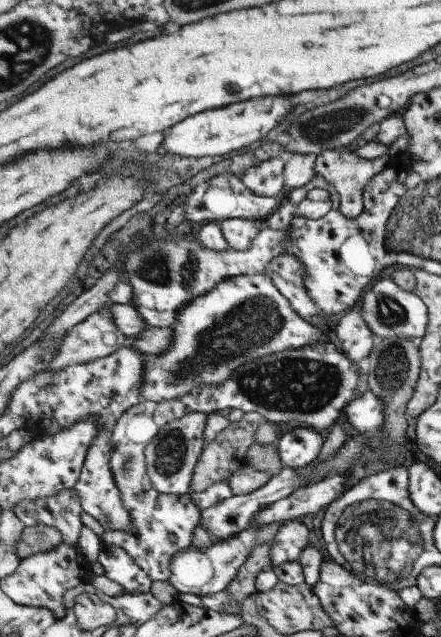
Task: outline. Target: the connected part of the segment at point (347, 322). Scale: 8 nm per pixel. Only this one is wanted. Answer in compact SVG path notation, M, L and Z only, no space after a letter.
M362 307L350 309L340 319L336 334L345 355L352 361L360 363L375 347L375 333L368 326L362 314Z

